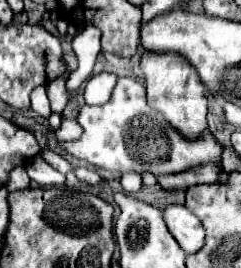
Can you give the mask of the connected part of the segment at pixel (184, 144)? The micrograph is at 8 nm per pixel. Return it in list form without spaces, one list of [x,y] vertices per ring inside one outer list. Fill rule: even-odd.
[[[119,77],[119,83],[105,105],[83,105],[77,117],[83,127],[79,141],[63,143],[63,149],[79,161],[93,163],[111,171],[153,171],[157,175],[179,173],[193,165],[219,161],[221,147],[211,133],[205,133],[197,141],[183,139],[167,121],[151,109],[145,101],[145,85],[133,77]]]

